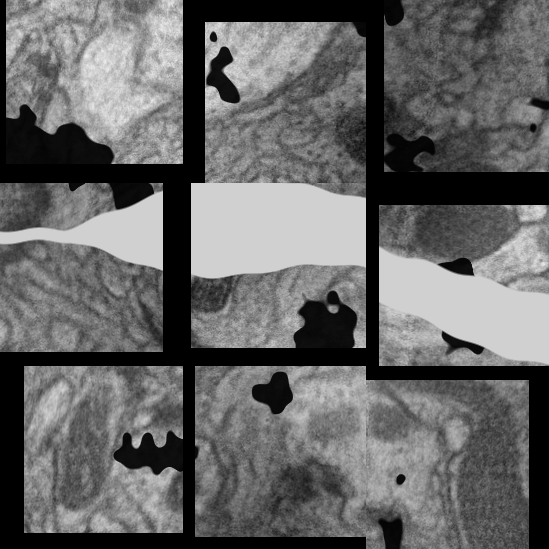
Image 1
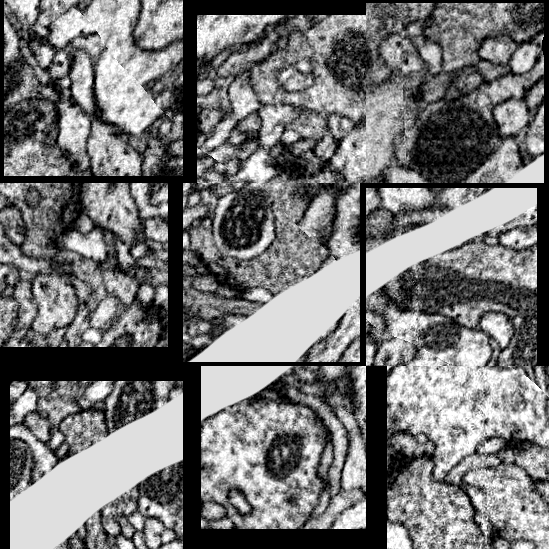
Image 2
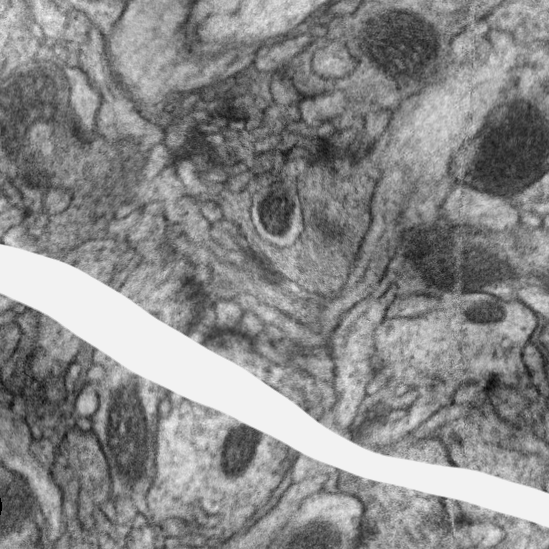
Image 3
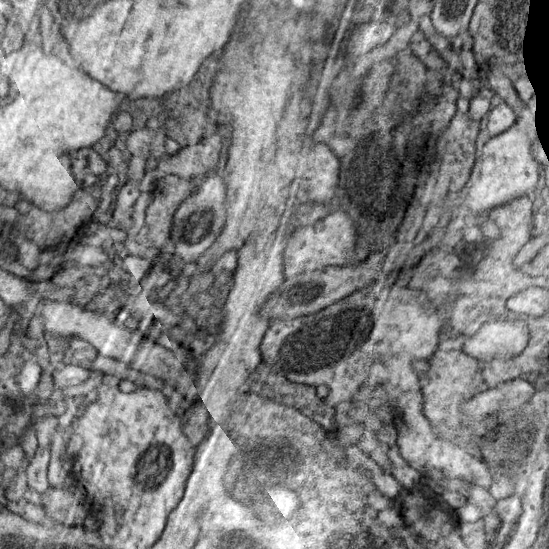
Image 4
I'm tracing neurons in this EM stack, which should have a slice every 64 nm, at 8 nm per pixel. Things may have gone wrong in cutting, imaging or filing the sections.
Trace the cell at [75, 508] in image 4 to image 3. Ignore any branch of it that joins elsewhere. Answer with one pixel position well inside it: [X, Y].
[127, 512]

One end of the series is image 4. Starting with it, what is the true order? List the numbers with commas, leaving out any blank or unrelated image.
4, 1, 2, 3

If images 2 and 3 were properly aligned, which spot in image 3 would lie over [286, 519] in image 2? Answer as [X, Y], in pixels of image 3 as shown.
[239, 520]

